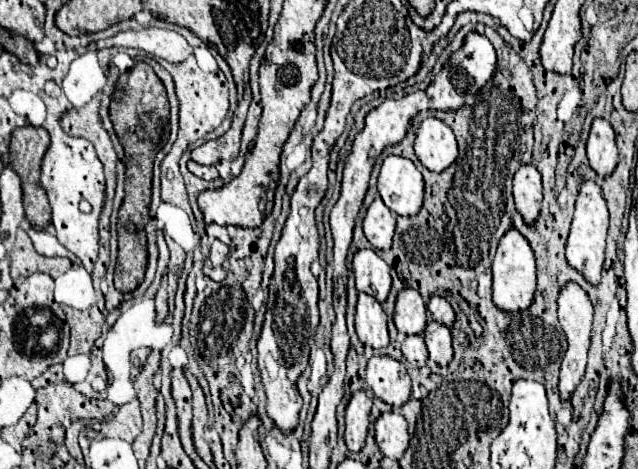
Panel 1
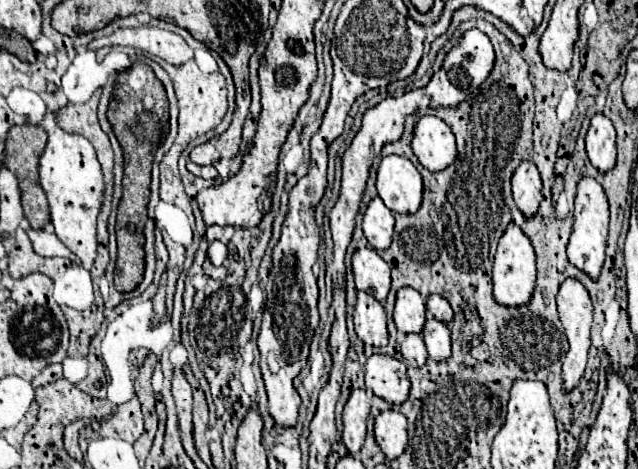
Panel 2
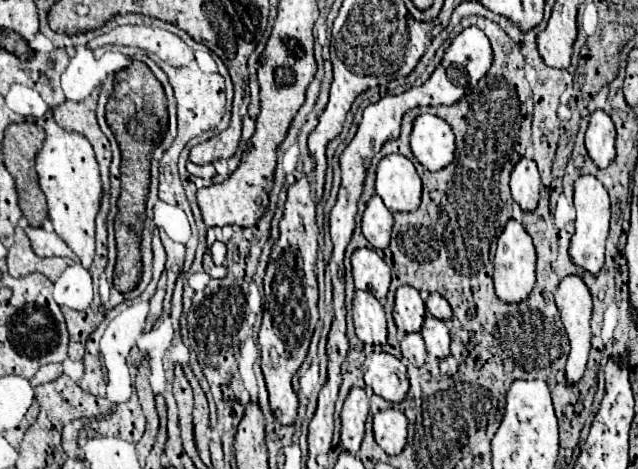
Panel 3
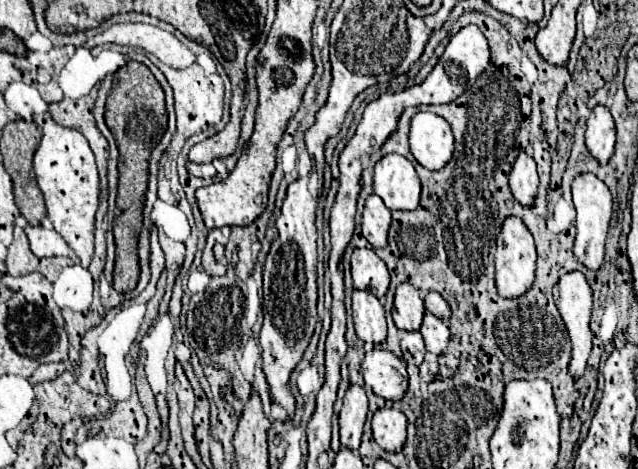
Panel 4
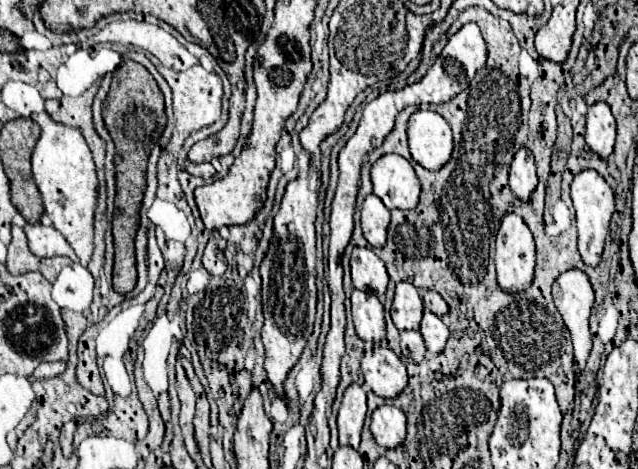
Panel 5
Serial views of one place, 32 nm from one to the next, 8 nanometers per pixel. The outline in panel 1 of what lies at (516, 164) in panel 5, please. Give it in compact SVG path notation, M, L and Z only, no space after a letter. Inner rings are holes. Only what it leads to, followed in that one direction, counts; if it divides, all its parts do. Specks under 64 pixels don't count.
M524 164L514 176L514 200L516 210L522 214L526 224L534 224L540 214L542 182L540 172L532 164Z

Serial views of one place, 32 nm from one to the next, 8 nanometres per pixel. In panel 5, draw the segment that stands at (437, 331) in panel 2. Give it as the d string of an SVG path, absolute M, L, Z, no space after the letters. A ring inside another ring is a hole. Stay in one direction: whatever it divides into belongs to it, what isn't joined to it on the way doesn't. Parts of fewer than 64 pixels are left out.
M428 308L424 310L424 318L422 318L422 324L420 324L420 334L424 336L426 348L430 352L434 352L434 354L438 354L438 352L444 350L446 340L450 336L448 326L444 324L444 320L438 318L436 314L432 314Z

